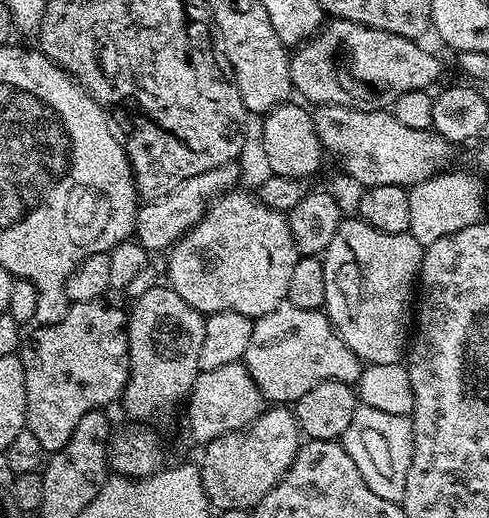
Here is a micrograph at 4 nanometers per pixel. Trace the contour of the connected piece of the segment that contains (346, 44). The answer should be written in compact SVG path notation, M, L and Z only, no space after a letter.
M330 19L310 38L302 42L290 53L290 74L294 93L302 96L303 102L311 106L340 105L349 109L389 110L407 91L429 90L442 77L442 61L434 53L429 53L417 40L401 37L392 31L380 31L351 21Z

